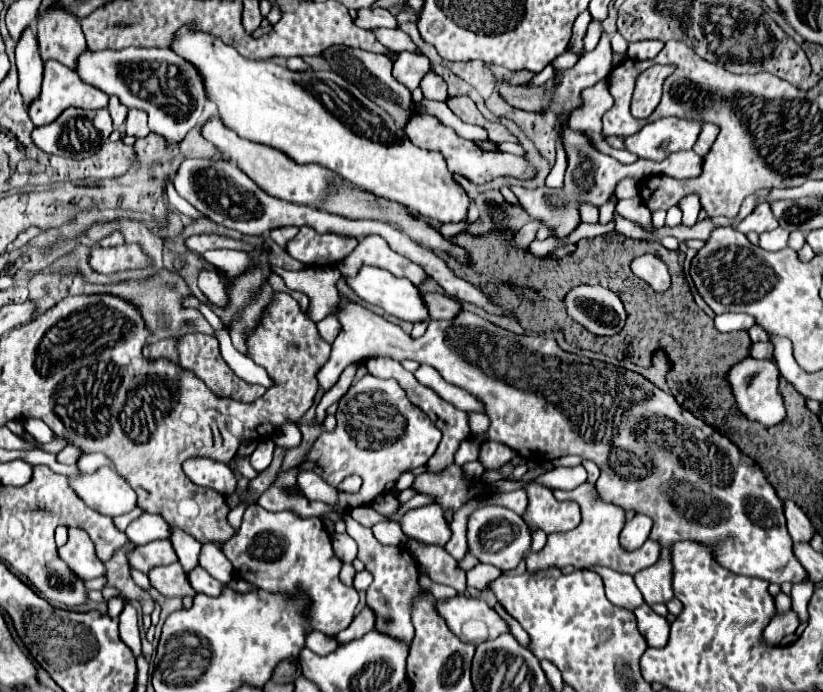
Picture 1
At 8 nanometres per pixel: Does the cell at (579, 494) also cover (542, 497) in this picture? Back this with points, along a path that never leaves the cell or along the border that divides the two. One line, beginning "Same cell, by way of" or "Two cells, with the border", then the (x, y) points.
Two cells, with the border (547, 535), (554, 532), (567, 532), (576, 529), (580, 522), (582, 522), (582, 510), (579, 503), (576, 501), (556, 500), (552, 489)

